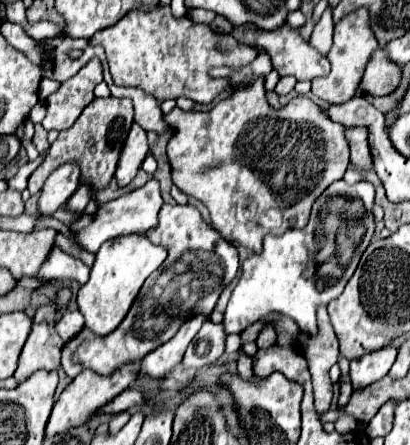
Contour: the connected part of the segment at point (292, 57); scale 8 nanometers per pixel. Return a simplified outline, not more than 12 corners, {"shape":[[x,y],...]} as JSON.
{"shape":[[292,27],[246,33],[272,67],[298,81],[330,73],[330,61]]}

